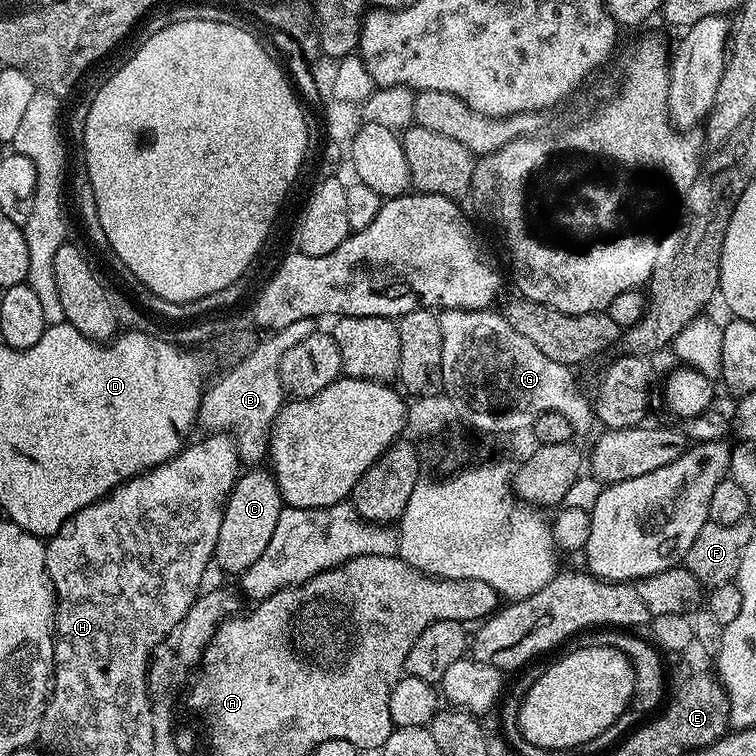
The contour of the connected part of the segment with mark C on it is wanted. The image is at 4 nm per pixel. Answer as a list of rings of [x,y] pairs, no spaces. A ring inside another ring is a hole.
[[[255,467],[236,477],[236,485],[224,503],[222,530],[218,530],[218,542],[214,557],[215,567],[224,572],[244,573],[253,566],[273,537],[279,515],[286,507],[276,485],[276,477],[263,467]]]

